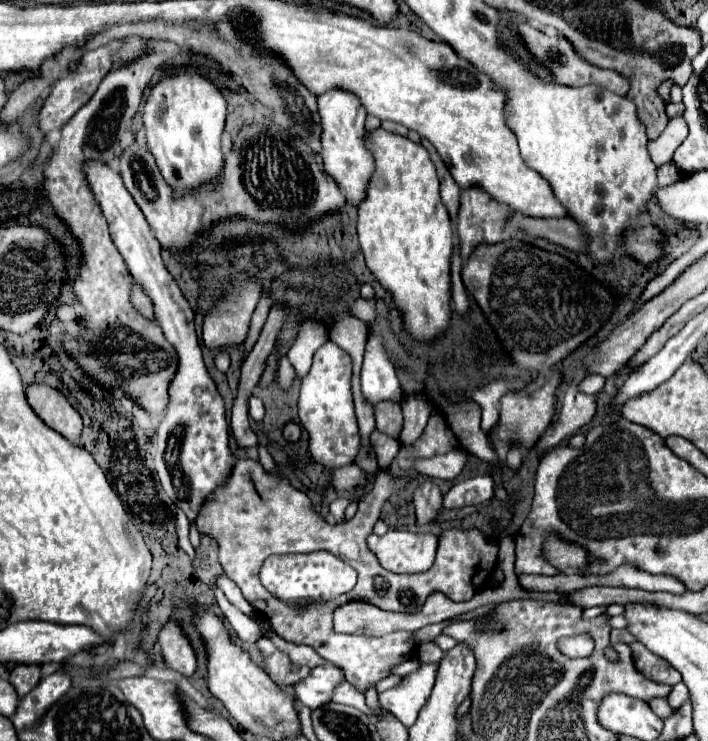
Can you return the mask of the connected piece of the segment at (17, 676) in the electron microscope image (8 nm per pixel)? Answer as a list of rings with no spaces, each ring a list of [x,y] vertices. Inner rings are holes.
[[[16,664],[8,674],[8,682],[16,688],[18,698],[24,698],[40,682],[40,664]]]

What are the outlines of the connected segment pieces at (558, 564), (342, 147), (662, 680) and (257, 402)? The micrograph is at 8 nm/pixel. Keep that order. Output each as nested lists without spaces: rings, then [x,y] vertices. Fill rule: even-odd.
[[[556,532],[546,536],[542,556],[560,572],[572,572],[580,576],[588,574],[588,552],[584,552],[584,548],[576,548],[576,544],[564,544]]]
[[[330,90],[318,98],[318,110],[322,116],[322,160],[324,170],[336,178],[338,188],[344,192],[350,206],[360,206],[366,196],[368,180],[374,172],[374,156],[364,142],[366,112],[360,100],[344,90]]]
[[[632,644],[632,654],[634,654],[634,662],[636,662],[638,672],[642,676],[646,676],[648,680],[652,680],[656,684],[668,684],[668,686],[682,682],[682,676],[676,668],[672,668],[664,658],[648,652],[644,646]]]
[[[251,396],[249,399],[249,416],[255,421],[261,421],[265,414],[265,408],[263,402],[255,396]]]

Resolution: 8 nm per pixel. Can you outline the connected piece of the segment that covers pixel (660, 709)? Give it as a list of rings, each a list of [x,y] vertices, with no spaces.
[[[656,696],[656,698],[652,698],[652,700],[648,702],[648,704],[650,704],[650,708],[654,710],[654,714],[656,714],[656,716],[660,716],[662,720],[664,720],[664,718],[668,718],[668,716],[670,716],[670,714],[674,712],[674,710],[672,710],[672,708],[668,706],[668,702],[666,702],[666,698],[660,698],[660,696]]]

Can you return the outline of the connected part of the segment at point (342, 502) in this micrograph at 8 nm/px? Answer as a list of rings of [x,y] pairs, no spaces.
[[[338,498],[338,500],[334,500],[328,508],[330,508],[330,514],[334,516],[334,520],[338,520],[338,522],[346,522],[346,518],[344,518],[344,510],[346,510],[346,506],[348,506],[350,502],[346,502],[346,498]]]

